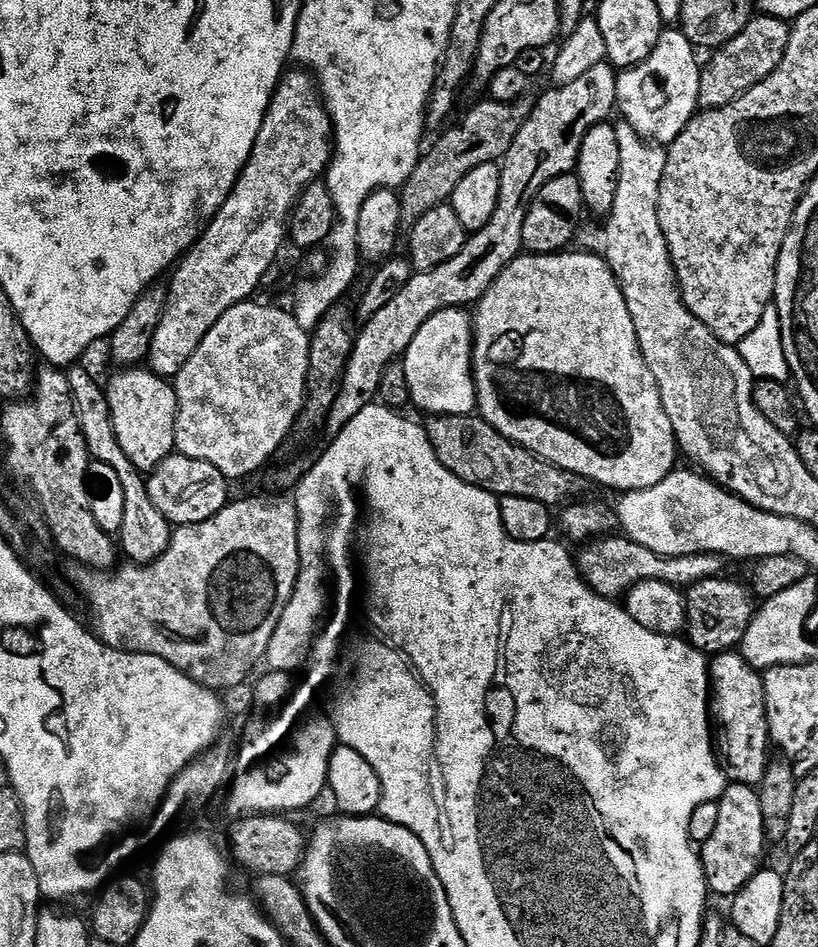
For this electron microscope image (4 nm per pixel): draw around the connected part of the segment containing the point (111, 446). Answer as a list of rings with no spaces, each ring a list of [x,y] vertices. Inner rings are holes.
[[[72,366],[67,369],[68,381],[72,398],[76,402],[76,413],[80,415],[82,434],[86,438],[88,454],[92,460],[106,462],[106,466],[114,466],[118,479],[122,481],[122,491],[126,498],[124,520],[122,530],[118,534],[118,548],[124,552],[131,563],[139,566],[141,564],[152,564],[159,556],[164,554],[172,541],[173,525],[168,519],[150,502],[148,493],[148,482],[145,473],[140,472],[130,458],[118,446],[118,438],[114,434],[114,422],[110,418],[110,402],[107,391],[99,384],[86,369],[81,366]]]

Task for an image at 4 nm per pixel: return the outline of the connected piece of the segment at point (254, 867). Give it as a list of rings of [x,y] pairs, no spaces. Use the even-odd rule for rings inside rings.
[[[250,814],[235,821],[232,833],[228,836],[227,847],[237,865],[254,873],[254,876],[293,875],[307,852],[307,837],[289,817],[280,814]]]

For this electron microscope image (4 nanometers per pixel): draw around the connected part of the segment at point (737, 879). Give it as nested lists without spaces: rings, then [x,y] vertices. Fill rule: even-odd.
[[[729,783],[717,804],[717,825],[710,838],[701,845],[699,857],[709,891],[730,898],[741,891],[763,867],[764,846],[767,846],[768,839],[760,794],[753,785]]]

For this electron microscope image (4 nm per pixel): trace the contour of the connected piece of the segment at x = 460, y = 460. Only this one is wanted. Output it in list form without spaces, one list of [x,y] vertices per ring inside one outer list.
[[[479,414],[429,415],[426,427],[434,446],[434,454],[438,454],[442,466],[446,466],[446,470],[450,470],[450,474],[454,474],[462,482],[470,482],[470,486],[478,486],[491,496],[501,498],[514,495],[534,499],[547,506],[564,506],[573,498],[583,497],[587,493],[584,491],[590,488],[590,481],[585,476],[575,476],[573,472],[562,470],[549,460],[543,460],[541,456],[518,446],[513,440],[507,440]]]

